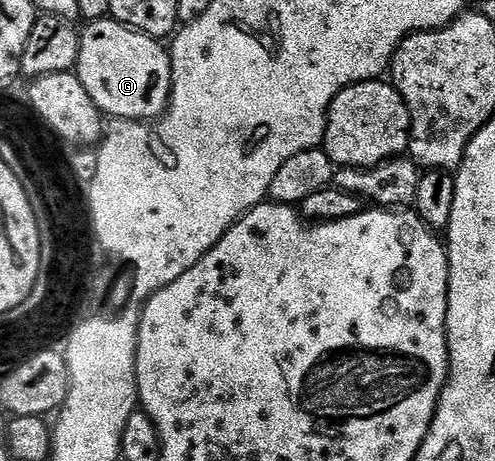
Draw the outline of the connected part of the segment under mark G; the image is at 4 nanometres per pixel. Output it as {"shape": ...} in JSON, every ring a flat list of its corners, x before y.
{"shape":[[112,17,89,23,86,28,86,31,80,32,81,44,75,73,83,89,91,93,91,101,95,101,95,105,106,116,113,115,109,117,114,120,152,121,160,119,169,107,171,97,171,61,166,44,160,39,152,39,149,35,133,31]]}

